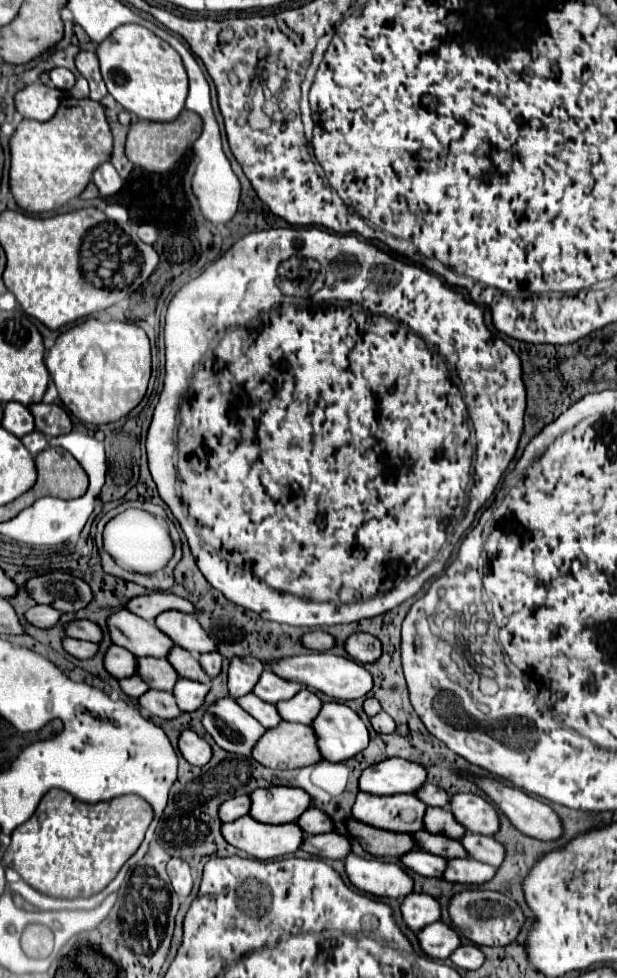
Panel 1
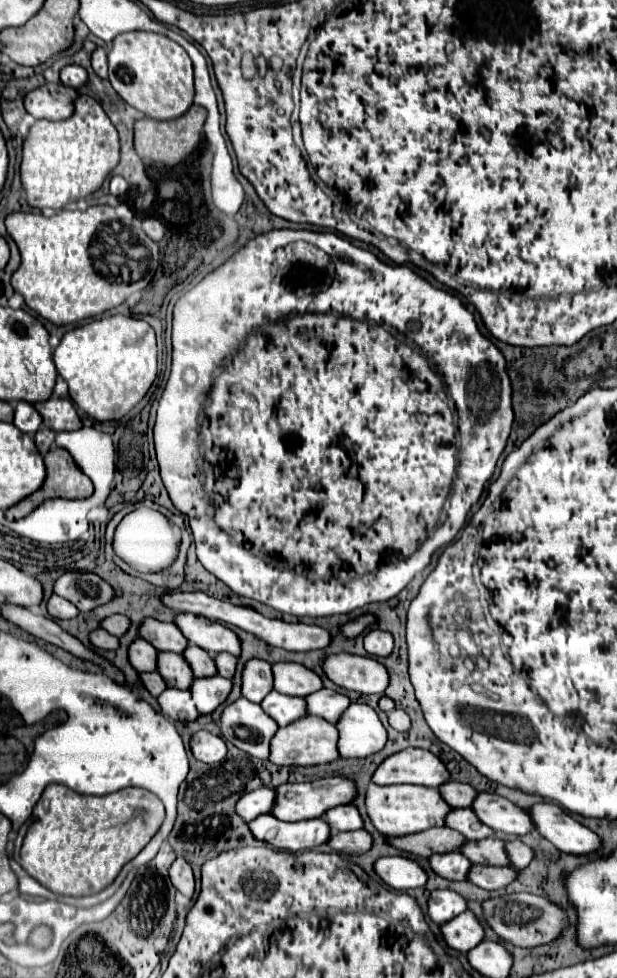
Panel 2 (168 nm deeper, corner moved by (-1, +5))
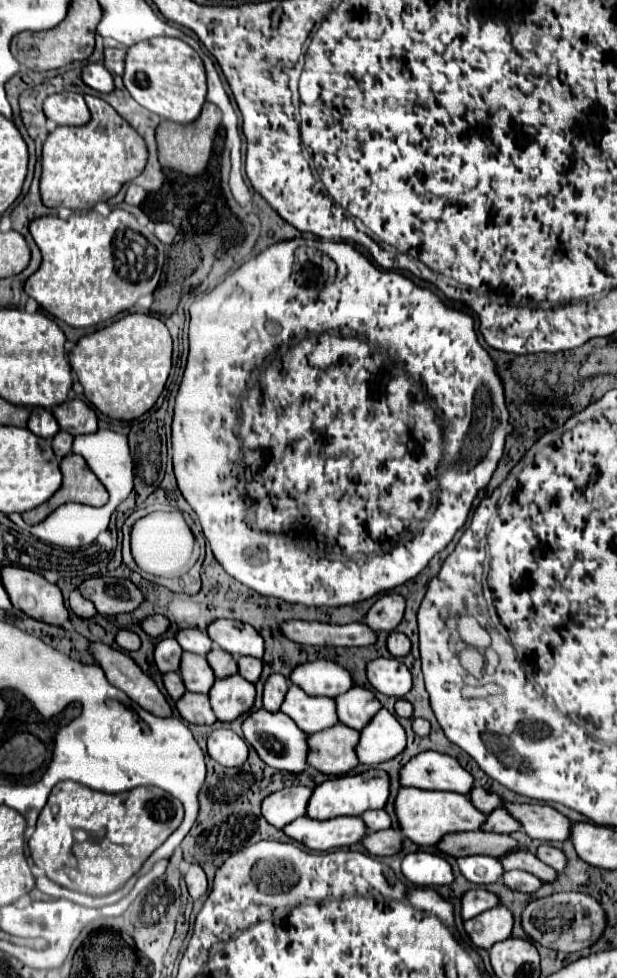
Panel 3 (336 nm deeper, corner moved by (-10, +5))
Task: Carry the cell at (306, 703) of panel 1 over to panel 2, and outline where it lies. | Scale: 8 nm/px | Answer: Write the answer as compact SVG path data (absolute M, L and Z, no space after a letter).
M322 688L310 696L304 698L306 700L306 712L308 714L314 714L314 716L320 716L328 722L336 722L338 716L348 708L350 700L348 696L336 692L336 690L328 690L328 688Z

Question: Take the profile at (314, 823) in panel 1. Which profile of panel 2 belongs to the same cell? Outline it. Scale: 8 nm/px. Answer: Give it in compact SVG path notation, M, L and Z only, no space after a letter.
M344 804L340 808L330 808L322 816L332 832L346 832L346 830L360 830L362 828L362 818L358 810L352 804Z

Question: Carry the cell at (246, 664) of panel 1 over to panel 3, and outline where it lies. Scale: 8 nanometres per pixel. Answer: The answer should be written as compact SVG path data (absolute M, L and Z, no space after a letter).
M269 676L269 680L265 682L265 690L263 690L263 706L269 712L279 712L285 694L287 694L287 680L283 676Z

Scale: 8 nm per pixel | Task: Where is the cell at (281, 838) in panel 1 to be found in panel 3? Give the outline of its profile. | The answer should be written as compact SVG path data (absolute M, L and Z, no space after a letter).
M303 816L293 824L287 824L283 832L311 850L327 852L333 848L343 848L361 842L367 836L367 826L361 818L351 818L351 816L331 818L323 822Z

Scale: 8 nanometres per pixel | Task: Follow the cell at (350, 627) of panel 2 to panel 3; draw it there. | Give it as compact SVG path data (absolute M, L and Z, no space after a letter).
M385 594L381 596L365 616L365 624L373 630L395 630L405 612L405 598L401 594Z

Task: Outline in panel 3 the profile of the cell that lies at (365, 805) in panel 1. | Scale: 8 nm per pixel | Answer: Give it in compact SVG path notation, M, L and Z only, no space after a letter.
M401 788L395 798L395 812L403 834L419 846L437 846L439 840L453 832L481 830L487 816L479 812L473 802L463 794L453 792L429 792L419 788Z

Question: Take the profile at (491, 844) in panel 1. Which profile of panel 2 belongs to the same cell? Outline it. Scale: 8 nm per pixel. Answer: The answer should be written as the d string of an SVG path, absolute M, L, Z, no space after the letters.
M510 840L510 842L506 842L506 856L510 856L510 866L512 868L524 868L526 864L530 864L534 852L524 842Z

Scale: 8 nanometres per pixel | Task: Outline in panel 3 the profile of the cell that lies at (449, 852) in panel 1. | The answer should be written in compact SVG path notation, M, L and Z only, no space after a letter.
M529 850L511 852L505 858L501 858L501 864L503 864L505 870L525 870L525 872L531 872L531 874L535 874L543 882L553 882L555 876L557 876L555 870L551 870L547 864L539 862L539 858L533 852L529 852Z

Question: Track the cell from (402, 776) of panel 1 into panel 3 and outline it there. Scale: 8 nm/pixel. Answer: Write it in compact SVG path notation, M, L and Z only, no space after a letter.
M421 752L401 770L401 784L421 790L443 790L469 794L473 776L451 756L439 752Z

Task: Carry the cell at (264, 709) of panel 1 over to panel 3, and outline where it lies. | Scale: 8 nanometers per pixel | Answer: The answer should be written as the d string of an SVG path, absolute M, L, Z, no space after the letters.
M295 684L289 688L281 712L285 712L307 734L315 734L339 724L333 698L309 696Z

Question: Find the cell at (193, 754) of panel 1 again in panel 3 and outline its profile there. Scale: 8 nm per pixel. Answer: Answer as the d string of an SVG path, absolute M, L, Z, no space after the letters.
M213 730L207 740L209 756L217 760L221 766L243 766L249 756L247 742L237 736L233 730Z

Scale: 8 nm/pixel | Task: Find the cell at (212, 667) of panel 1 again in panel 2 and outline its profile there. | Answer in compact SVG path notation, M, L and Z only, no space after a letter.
M220 652L216 658L216 668L218 668L218 674L224 676L224 678L232 678L234 676L234 670L236 670L236 656L228 654L228 652Z

